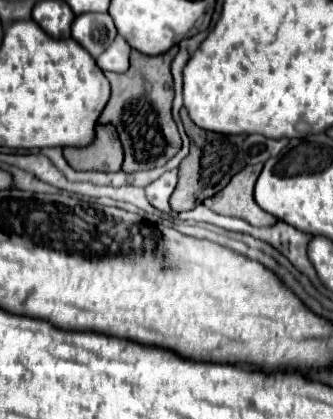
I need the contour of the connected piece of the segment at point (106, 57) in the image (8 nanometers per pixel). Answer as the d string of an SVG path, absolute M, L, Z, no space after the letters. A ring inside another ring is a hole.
M116 36L116 40L96 58L98 66L102 70L110 72L126 72L128 70L128 56L130 56L130 46L122 36Z

